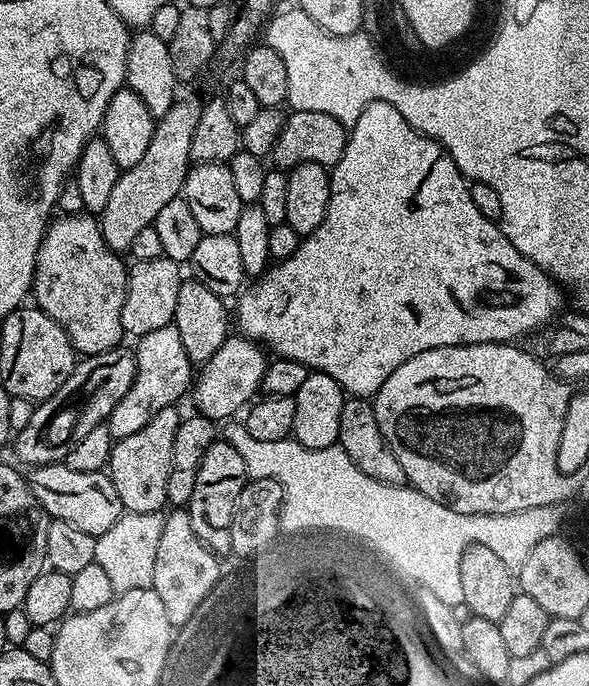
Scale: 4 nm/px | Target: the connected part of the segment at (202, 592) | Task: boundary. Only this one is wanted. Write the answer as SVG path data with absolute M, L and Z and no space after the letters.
M172 510L164 516L162 535L158 538L158 551L154 558L153 590L162 598L162 606L166 606L166 618L170 618L173 629L181 628L194 614L194 610L210 594L210 590L220 584L220 564L217 553L211 552L194 534L194 526L190 526L187 511Z

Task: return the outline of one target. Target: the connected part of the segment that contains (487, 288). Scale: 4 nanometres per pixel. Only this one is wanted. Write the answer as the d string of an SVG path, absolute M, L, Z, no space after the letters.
M375 100L365 104L358 122L351 125L346 150L340 161L330 169L330 175L330 206L326 210L326 218L322 218L322 226L303 237L298 250L294 250L290 258L273 263L261 276L255 277L251 281L252 288L250 284L239 293L236 308L234 304L234 324L240 327L237 328L239 335L256 341L273 357L302 362L311 371L330 374L330 378L334 378L334 382L338 382L349 397L371 398L376 395L382 382L386 382L386 378L390 378L390 374L402 366L402 362L410 362L410 358L426 350L453 348L459 344L516 342L519 336L527 337L536 329L551 325L561 315L560 307L564 304L561 285L537 264L530 262L530 258L522 255L514 242L506 238L497 221L486 218L478 211L474 198L470 198L469 181L458 170L454 158L450 158L448 151L437 140L414 130L414 126L410 126L410 122L406 122L406 118L402 118L402 114L398 114L390 102Z

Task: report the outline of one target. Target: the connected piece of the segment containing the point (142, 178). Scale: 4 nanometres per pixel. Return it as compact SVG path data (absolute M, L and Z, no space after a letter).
M188 96L185 100L173 100L170 110L158 117L154 138L150 138L146 155L140 159L138 166L130 166L121 171L118 182L114 182L114 191L106 202L106 210L98 214L106 246L121 254L127 253L135 235L155 225L162 206L183 193L184 179L192 157L190 141L194 138L194 129L198 126L198 117L203 109L201 97Z

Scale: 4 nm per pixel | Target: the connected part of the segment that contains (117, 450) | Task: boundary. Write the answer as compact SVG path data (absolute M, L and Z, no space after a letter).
M173 406L158 410L140 430L113 443L106 471L114 482L114 490L118 490L118 498L122 498L125 512L160 512L165 507L174 434L178 434L182 419L178 409Z

